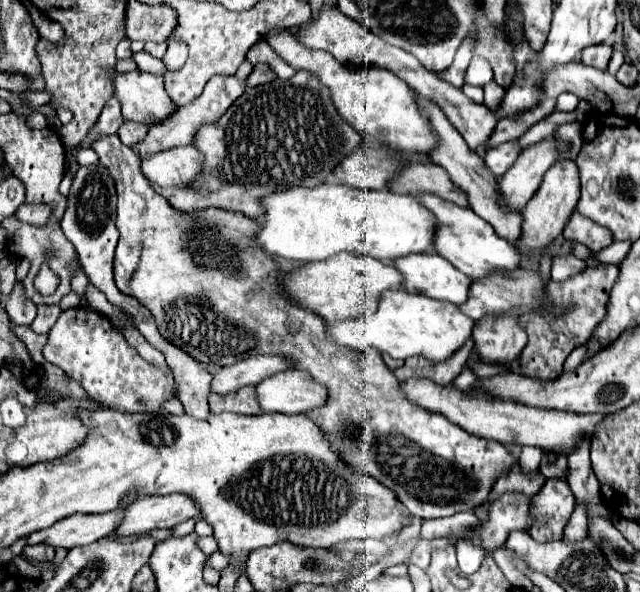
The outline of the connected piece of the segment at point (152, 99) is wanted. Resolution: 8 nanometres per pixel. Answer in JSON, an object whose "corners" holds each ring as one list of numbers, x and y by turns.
{"corners":[[114,71,112,83,114,97,122,105,124,119,158,123,158,119,166,119,166,115,174,111,174,103,170,103,170,97,166,95,162,77,142,71]]}

